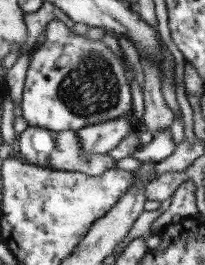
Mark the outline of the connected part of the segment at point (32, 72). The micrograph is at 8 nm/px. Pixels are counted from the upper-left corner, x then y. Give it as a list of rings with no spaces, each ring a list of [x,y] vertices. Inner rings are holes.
[[[58,19],[49,20],[43,43],[31,53],[21,95],[21,114],[28,126],[51,131],[74,130],[94,121],[126,116],[131,107],[124,65],[100,40],[75,35]]]

